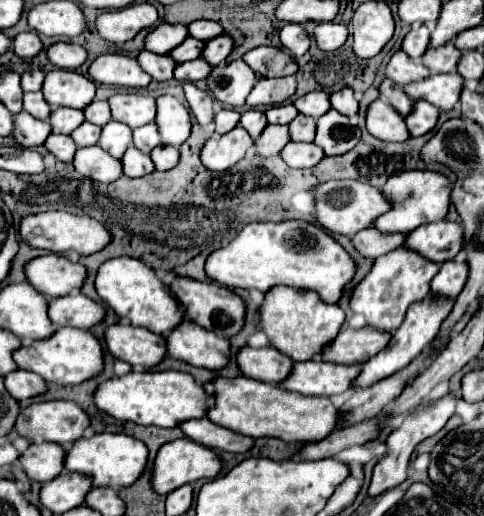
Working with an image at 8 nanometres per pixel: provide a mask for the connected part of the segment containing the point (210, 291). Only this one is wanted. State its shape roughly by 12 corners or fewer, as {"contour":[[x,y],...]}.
{"contour":[[179,276],[171,292],[187,320],[231,338],[245,302],[213,282]]}

